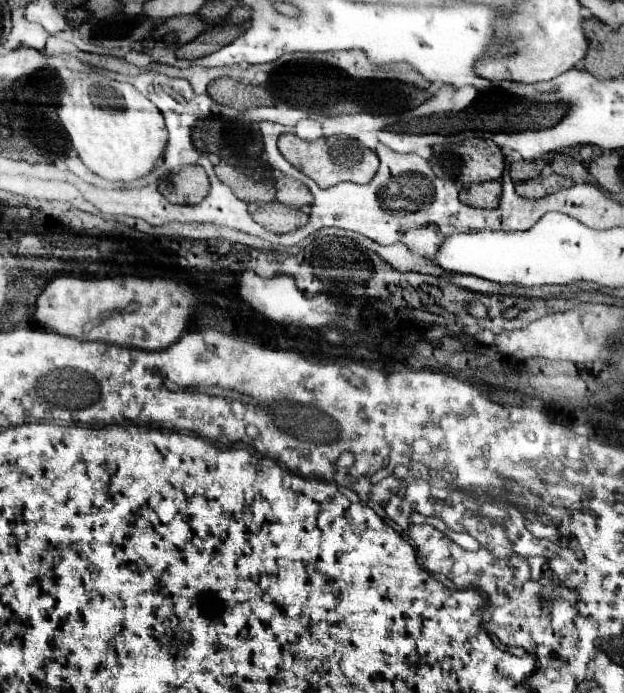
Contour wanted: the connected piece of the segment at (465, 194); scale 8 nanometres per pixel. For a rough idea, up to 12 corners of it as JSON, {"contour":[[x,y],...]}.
{"contour":[[501,182],[465,184],[461,202],[477,208],[495,208]]}

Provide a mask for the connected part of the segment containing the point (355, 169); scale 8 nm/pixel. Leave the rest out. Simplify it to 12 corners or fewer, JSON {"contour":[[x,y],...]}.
{"contour":[[279,136],[279,150],[321,188],[367,184],[373,150],[341,136]]}

